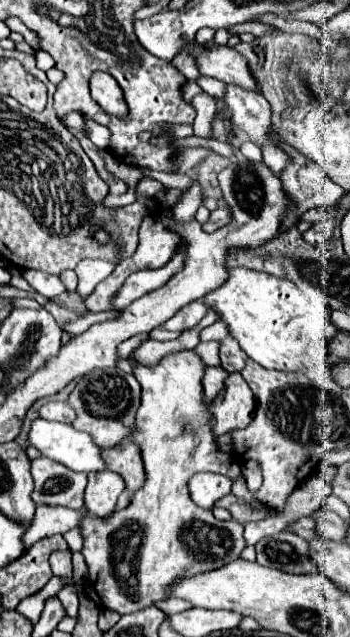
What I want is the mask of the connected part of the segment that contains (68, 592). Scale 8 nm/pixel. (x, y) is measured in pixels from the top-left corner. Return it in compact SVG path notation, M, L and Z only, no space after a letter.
M74 583L74 585L66 585L58 593L58 599L66 607L66 615L70 615L70 617L76 617L76 613L78 613L78 595L80 595L80 591L82 591L82 585Z

